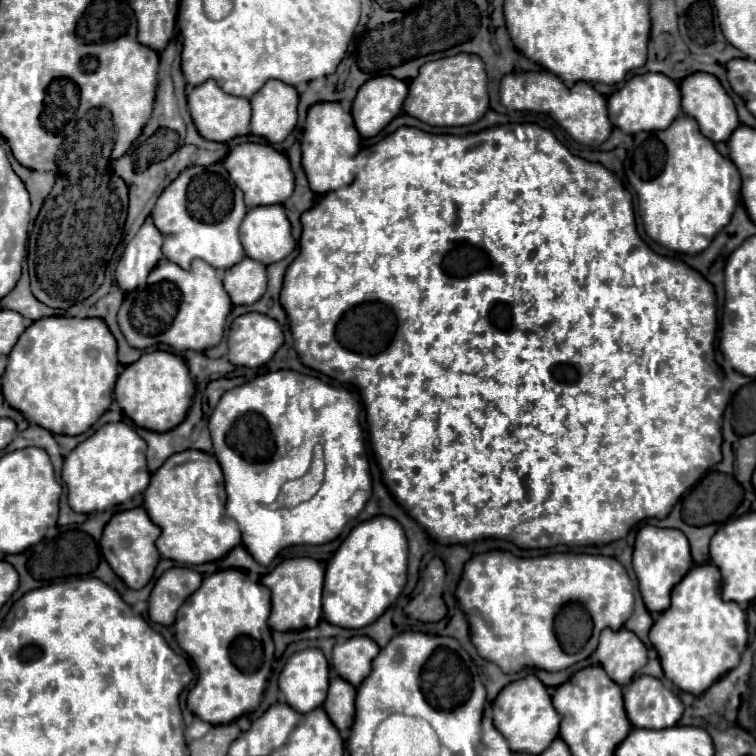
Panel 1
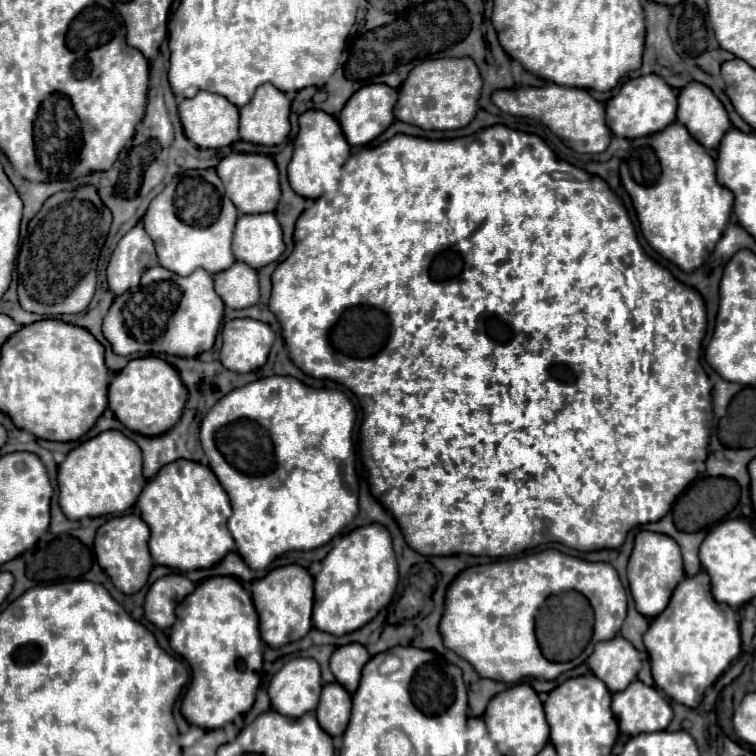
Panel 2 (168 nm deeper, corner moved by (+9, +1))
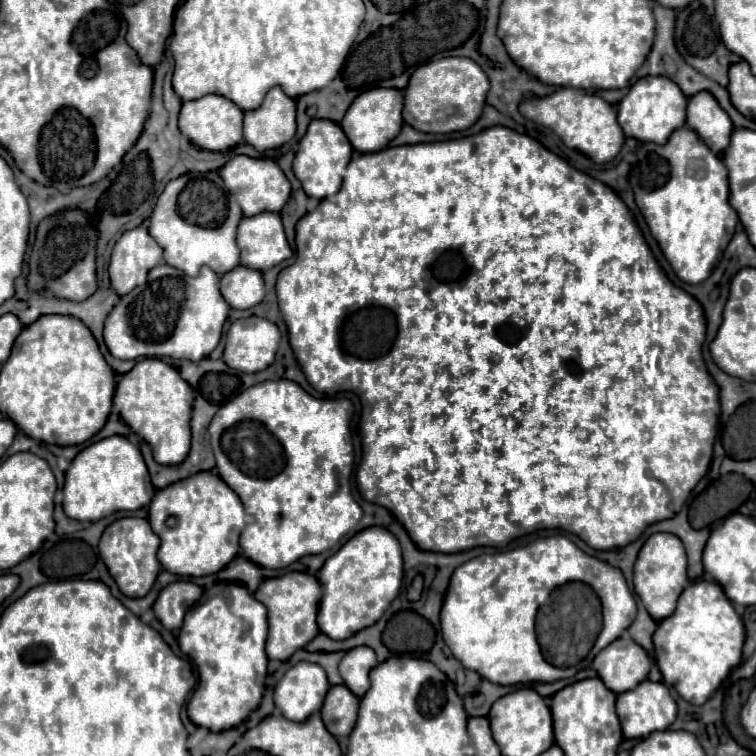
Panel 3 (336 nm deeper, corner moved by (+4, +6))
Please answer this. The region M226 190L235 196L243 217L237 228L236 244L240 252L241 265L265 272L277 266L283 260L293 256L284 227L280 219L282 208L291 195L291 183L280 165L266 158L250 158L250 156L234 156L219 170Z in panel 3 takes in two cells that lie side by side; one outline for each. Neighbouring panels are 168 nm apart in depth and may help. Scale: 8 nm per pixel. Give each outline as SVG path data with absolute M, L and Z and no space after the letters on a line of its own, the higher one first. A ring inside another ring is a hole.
M234 156L219 170L226 190L235 196L243 216L256 216L261 212L281 212L291 195L291 183L280 165L266 158L250 158L250 156Z
M277 212L242 217L236 235L241 265L263 273L293 256L280 217Z

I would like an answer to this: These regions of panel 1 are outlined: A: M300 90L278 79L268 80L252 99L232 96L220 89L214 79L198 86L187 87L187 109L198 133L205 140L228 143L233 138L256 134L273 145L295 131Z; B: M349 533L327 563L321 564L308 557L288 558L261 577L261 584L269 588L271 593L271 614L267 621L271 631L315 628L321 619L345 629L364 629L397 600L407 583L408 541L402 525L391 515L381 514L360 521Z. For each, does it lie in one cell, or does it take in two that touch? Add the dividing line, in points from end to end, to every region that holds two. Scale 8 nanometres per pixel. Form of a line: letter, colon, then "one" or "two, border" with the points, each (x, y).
A: two, border (250, 99), (248, 128), (251, 132)
B: two, border (324, 564), (321, 593), (321, 614), (323, 618)

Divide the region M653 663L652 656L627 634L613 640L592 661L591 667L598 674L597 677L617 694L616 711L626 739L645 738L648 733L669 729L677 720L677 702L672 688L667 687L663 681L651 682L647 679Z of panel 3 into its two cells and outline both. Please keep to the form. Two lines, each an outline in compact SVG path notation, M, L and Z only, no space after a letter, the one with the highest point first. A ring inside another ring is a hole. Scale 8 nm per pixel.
M627 634L613 640L594 657L591 667L608 689L621 694L648 677L654 660Z
M646 679L636 685L636 688L617 695L616 711L621 723L623 737L626 739L641 739L648 733L669 729L677 720L677 702L672 688L666 683L651 682Z

